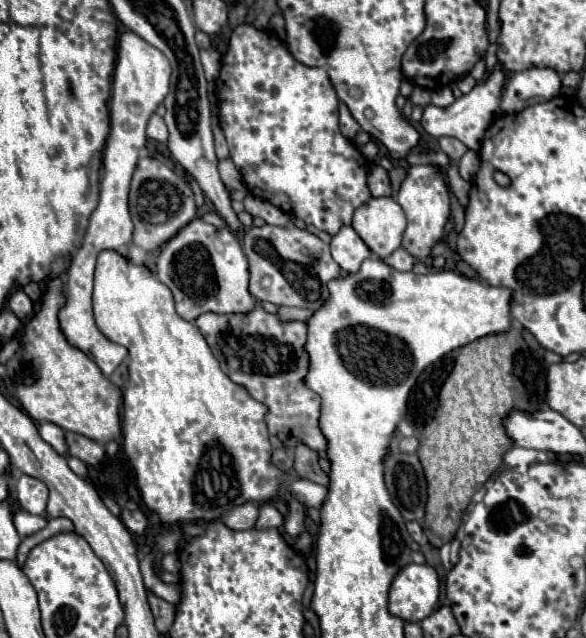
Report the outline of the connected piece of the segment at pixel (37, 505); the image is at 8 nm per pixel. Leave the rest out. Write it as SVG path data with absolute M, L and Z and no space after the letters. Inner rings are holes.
M20 475L16 481L16 497L22 509L26 509L32 515L44 515L46 503L48 503L48 487L34 477Z

